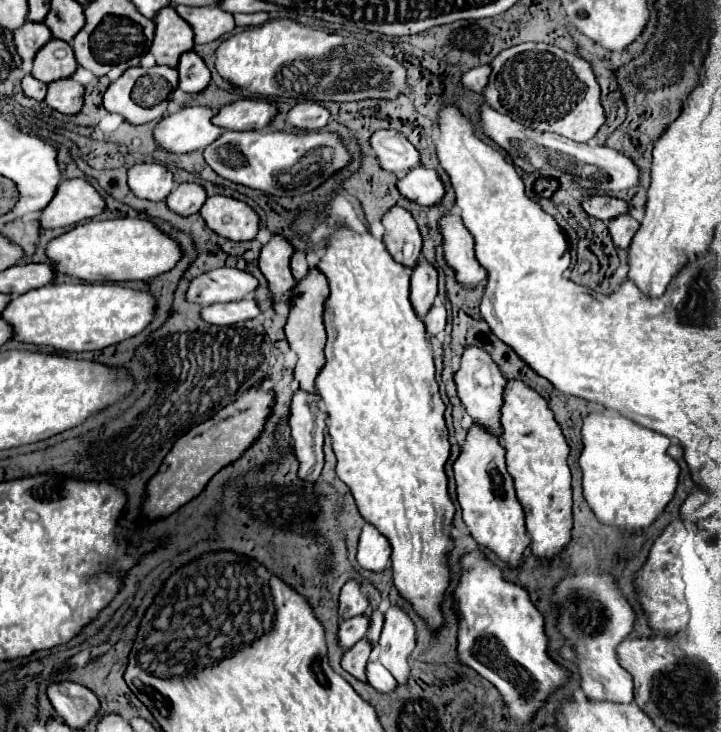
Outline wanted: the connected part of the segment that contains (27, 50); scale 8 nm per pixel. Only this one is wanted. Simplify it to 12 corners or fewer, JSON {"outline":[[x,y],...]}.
{"outline":[[26,21],[14,31],[22,61],[30,61],[52,39],[44,23]]}

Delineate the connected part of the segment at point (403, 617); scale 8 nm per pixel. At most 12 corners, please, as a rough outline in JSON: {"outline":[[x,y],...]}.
{"outline":[[398,607],[384,613],[380,663],[402,685],[416,627]]}

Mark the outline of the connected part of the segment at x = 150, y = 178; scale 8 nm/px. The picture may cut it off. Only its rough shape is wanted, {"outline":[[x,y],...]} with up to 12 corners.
{"outline":[[160,163],[128,171],[138,199],[162,201],[172,191],[172,173]]}

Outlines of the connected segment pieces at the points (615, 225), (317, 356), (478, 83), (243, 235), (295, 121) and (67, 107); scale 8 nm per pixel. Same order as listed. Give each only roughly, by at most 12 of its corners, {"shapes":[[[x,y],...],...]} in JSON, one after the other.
{"shapes":[[[630,213],[608,221],[614,245],[630,247],[640,223]],[[314,267],[296,285],[286,323],[304,391],[324,365],[326,277]],[[474,67],[460,77],[468,91],[482,91],[488,83],[490,67]],[[208,197],[200,215],[230,241],[252,241],[258,215],[232,197]],[[296,103],[286,123],[318,131],[328,123],[328,109],[318,103]],[[74,79],[48,85],[44,103],[58,113],[82,109],[84,87]]]}

